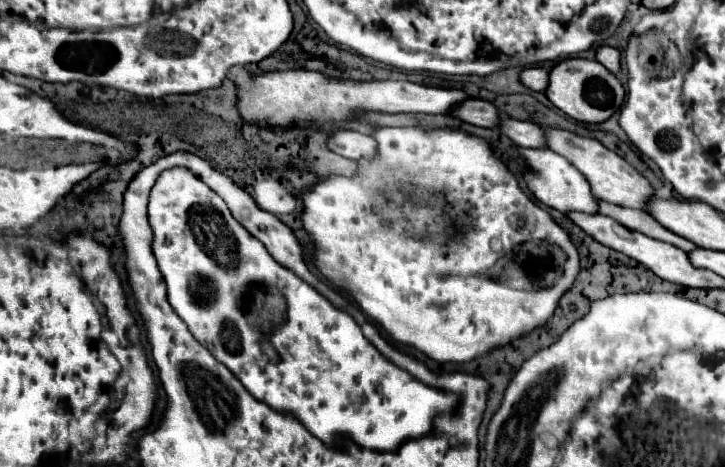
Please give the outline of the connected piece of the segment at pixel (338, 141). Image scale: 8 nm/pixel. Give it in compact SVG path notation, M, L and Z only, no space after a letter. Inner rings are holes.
M336 130L330 138L328 138L328 148L344 158L352 158L352 160L360 160L360 158L372 158L376 154L376 142L366 136L360 134L356 130Z

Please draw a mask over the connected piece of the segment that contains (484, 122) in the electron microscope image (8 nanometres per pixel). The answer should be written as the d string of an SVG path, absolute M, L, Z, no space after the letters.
M474 98L466 102L466 106L458 106L458 110L454 110L454 116L474 126L482 126L482 128L500 126L500 110L492 102L482 100L482 98Z

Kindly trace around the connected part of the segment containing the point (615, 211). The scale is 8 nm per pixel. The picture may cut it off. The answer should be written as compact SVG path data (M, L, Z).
M598 202L600 204L600 214L604 216L610 216L614 218L618 224L626 226L628 230L634 230L634 232L640 232L640 234L646 234L654 240L660 240L660 242L668 242L668 244L674 244L678 248L682 248L684 252L692 252L696 250L698 246L688 242L686 238L670 232L668 228L664 228L660 222L656 222L648 212L640 212L640 210L626 210L622 206L614 206L610 202Z

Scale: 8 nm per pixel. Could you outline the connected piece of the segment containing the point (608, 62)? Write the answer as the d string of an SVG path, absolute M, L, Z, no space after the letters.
M600 46L596 52L596 60L604 64L612 74L620 72L620 52L612 46Z

